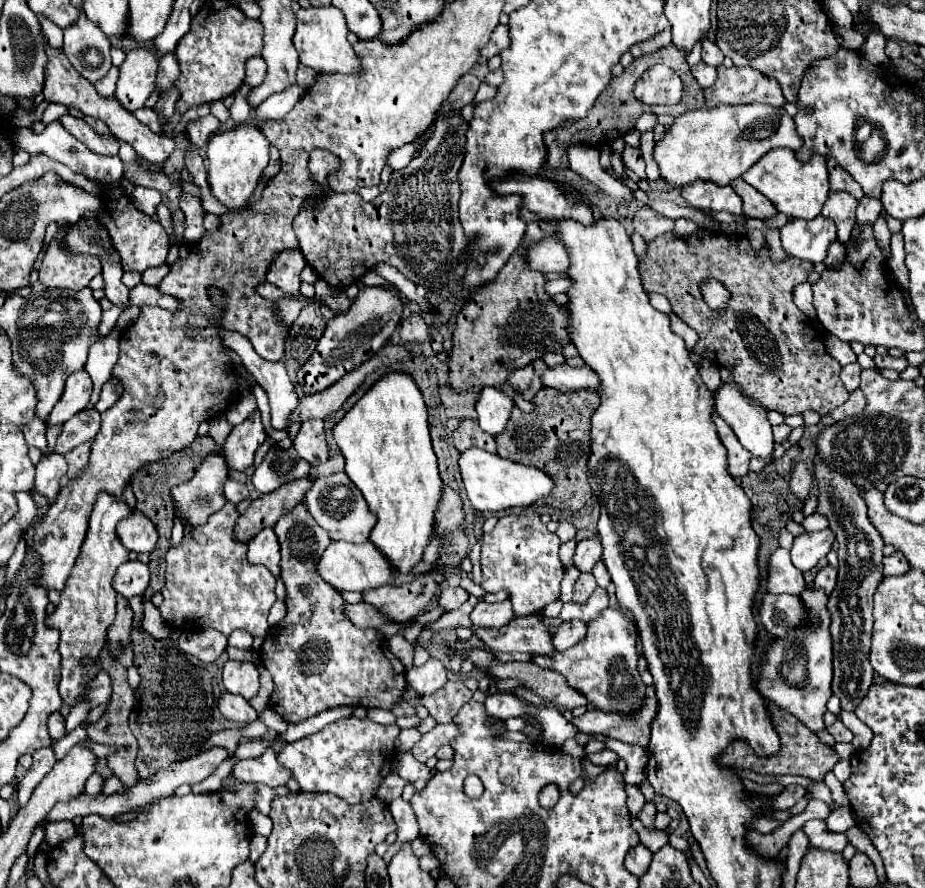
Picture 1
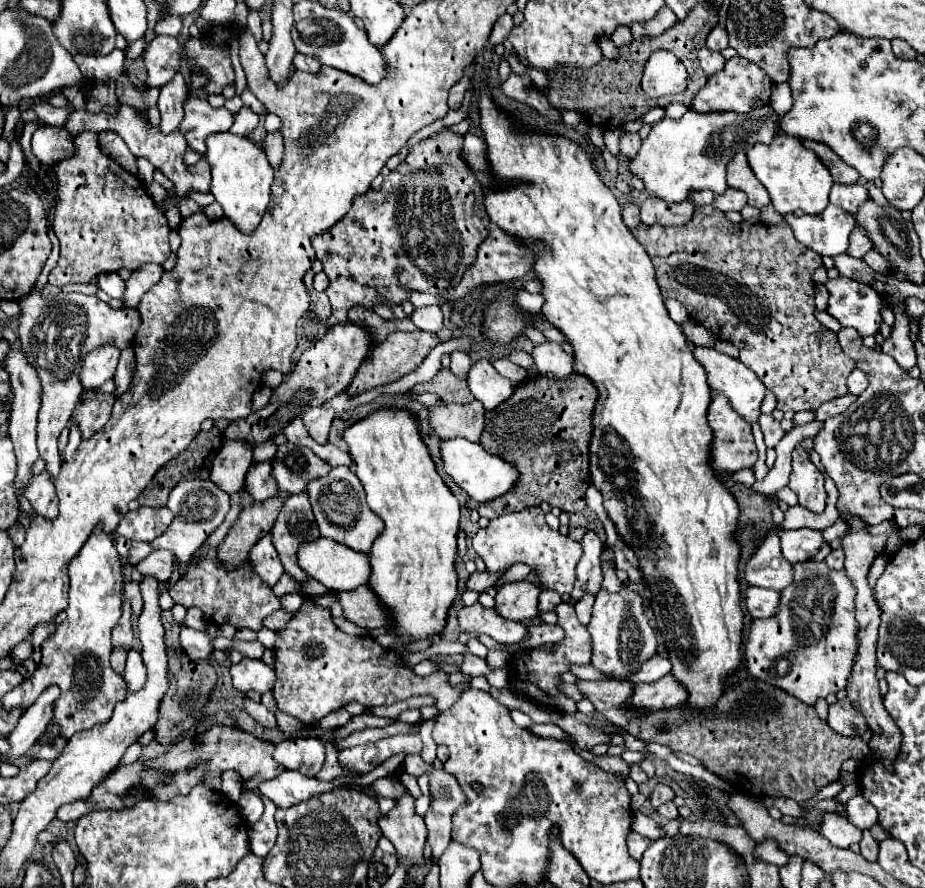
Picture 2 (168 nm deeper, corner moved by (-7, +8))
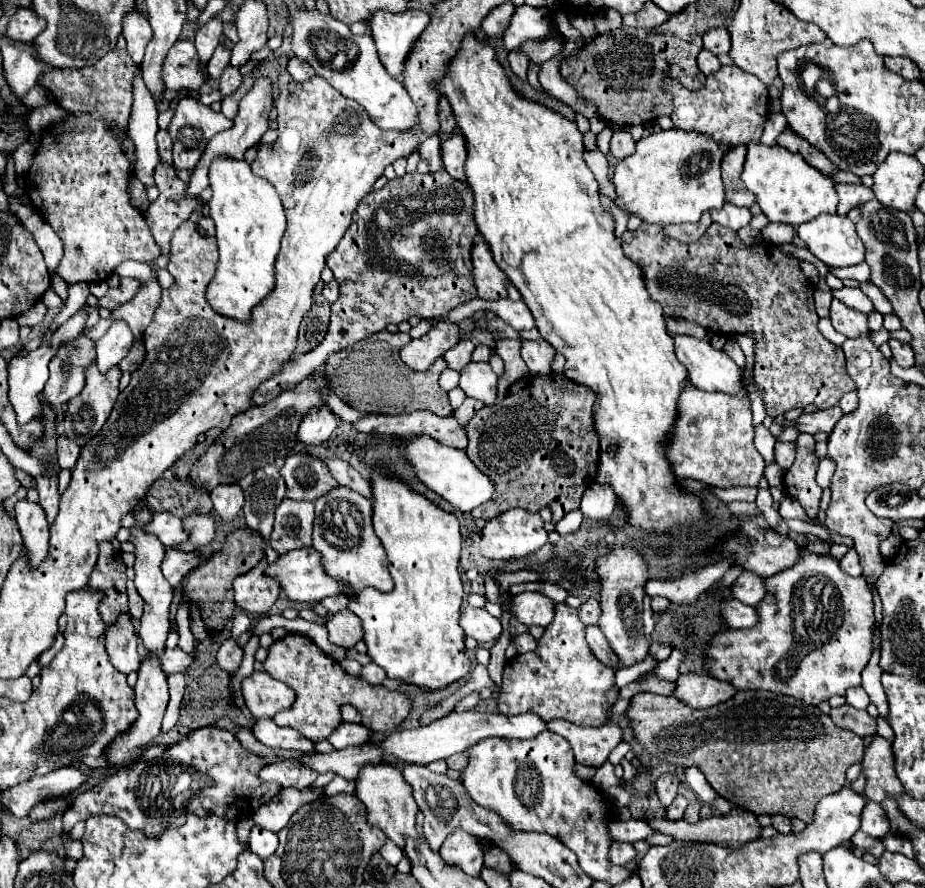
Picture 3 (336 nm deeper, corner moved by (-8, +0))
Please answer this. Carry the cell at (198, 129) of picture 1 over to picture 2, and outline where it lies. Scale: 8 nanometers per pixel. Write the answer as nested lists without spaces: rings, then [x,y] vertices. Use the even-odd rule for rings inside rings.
[[[188,96],[184,102],[184,120],[178,130],[184,134],[188,146],[198,154],[206,154],[206,136],[228,132],[234,116],[226,108],[212,108],[204,98]]]

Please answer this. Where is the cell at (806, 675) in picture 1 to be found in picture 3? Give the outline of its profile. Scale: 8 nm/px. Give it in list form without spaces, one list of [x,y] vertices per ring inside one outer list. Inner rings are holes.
[[[803,550],[801,560],[793,568],[783,570],[783,572],[767,578],[765,586],[767,586],[767,596],[757,606],[757,610],[759,610],[759,622],[753,628],[747,628],[747,630],[727,630],[727,632],[723,632],[723,634],[719,634],[719,636],[715,636],[711,640],[709,648],[705,650],[707,658],[709,658],[709,670],[711,670],[711,674],[717,676],[719,680],[731,682],[737,690],[771,690],[775,694],[785,694],[785,696],[799,698],[803,702],[809,702],[811,706],[817,706],[821,700],[829,700],[833,694],[845,696],[847,688],[861,686],[861,670],[865,668],[865,664],[867,664],[867,660],[871,656],[871,626],[875,622],[875,616],[873,616],[873,596],[871,596],[871,590],[869,590],[865,578],[863,576],[853,578],[853,576],[845,574],[839,568],[837,560],[831,558],[831,556],[819,556],[819,554],[813,554],[809,550]]]

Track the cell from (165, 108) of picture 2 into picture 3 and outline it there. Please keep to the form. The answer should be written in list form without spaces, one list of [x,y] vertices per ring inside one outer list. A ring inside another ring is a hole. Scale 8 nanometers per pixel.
[[[159,130],[157,132],[157,144],[159,144],[159,156],[165,164],[171,164],[171,148],[173,148],[173,142],[171,142],[171,136],[169,136],[169,130]]]

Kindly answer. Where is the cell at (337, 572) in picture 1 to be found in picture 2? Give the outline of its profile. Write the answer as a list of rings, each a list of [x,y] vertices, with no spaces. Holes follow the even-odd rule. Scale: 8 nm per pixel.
[[[318,538],[314,542],[308,542],[298,548],[298,566],[308,574],[308,578],[318,580],[328,590],[354,590],[362,584],[366,584],[366,578],[370,576],[370,562],[366,554],[358,554],[350,550],[348,546],[342,546],[338,542],[330,542],[330,538]]]

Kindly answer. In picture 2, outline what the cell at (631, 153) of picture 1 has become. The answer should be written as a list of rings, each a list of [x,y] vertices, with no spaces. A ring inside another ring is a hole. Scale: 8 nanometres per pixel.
[[[624,132],[620,136],[620,154],[630,158],[630,154],[636,154],[638,152],[638,146],[642,144],[640,136],[638,134],[630,134],[630,132]]]

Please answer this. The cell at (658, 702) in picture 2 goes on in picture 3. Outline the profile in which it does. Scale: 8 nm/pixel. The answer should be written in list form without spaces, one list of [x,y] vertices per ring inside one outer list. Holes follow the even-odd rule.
[[[681,674],[675,680],[675,690],[671,696],[679,698],[679,702],[687,702],[687,706],[695,708],[709,708],[719,702],[729,700],[737,690],[715,676],[709,674]]]

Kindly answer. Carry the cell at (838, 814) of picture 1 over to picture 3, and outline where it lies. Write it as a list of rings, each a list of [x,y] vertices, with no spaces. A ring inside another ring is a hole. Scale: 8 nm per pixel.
[[[867,802],[861,812],[861,830],[873,838],[883,838],[889,832],[889,820],[877,802]]]

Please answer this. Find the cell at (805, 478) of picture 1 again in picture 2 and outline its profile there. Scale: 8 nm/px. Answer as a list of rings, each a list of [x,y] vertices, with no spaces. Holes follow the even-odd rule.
[[[798,444],[792,452],[792,474],[788,484],[796,496],[798,504],[808,508],[814,514],[822,514],[826,506],[826,490],[824,490],[824,476],[812,464],[810,454]]]

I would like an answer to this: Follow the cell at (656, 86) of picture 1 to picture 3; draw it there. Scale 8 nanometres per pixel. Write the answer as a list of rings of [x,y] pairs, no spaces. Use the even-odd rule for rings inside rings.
[[[721,66],[721,70],[717,74],[711,74],[705,86],[697,92],[685,90],[685,86],[675,78],[665,78],[663,90],[667,90],[673,96],[675,110],[671,114],[671,120],[675,128],[707,132],[719,144],[731,144],[731,146],[755,142],[763,134],[763,126],[769,116],[767,86],[759,82],[753,74],[747,74],[737,66]]]

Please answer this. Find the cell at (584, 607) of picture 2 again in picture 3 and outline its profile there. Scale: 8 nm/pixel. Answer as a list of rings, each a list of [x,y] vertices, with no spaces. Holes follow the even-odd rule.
[[[587,626],[587,630],[585,630],[585,638],[587,638],[587,642],[591,644],[593,652],[597,654],[597,658],[599,658],[601,662],[607,662],[609,666],[611,666],[611,662],[615,662],[615,660],[611,660],[613,656],[609,654],[607,640],[605,640],[603,632],[601,632],[597,626]]]

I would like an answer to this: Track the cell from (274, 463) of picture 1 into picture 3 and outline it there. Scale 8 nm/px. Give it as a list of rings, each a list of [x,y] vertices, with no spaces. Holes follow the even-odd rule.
[[[303,454],[289,456],[285,466],[281,468],[281,476],[287,484],[287,498],[291,500],[313,502],[315,498],[327,494],[333,486],[337,486],[337,480],[331,476],[323,462]]]

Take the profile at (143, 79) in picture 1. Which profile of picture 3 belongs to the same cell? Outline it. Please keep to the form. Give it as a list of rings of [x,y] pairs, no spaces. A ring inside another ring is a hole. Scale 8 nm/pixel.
[[[179,40],[167,54],[167,62],[163,62],[163,82],[167,90],[199,90],[205,82],[199,70],[199,58],[193,42]]]

